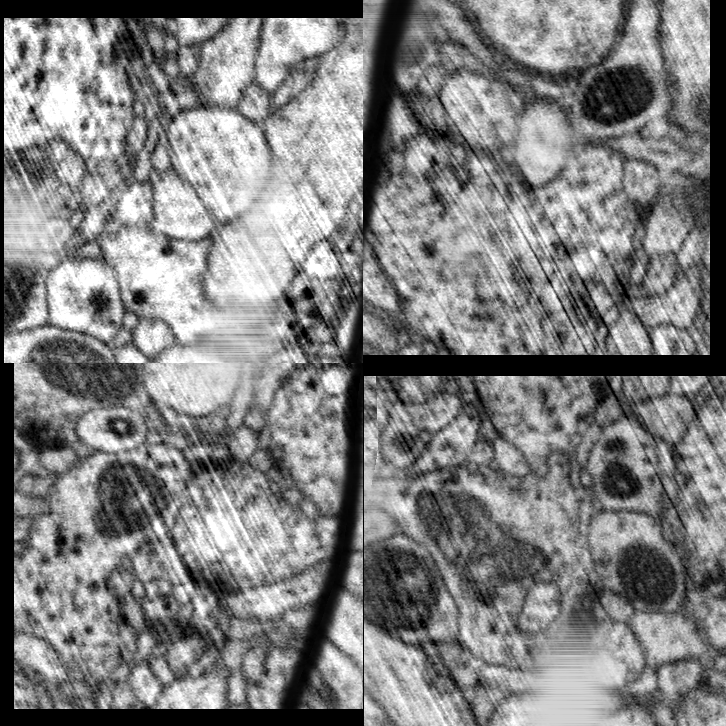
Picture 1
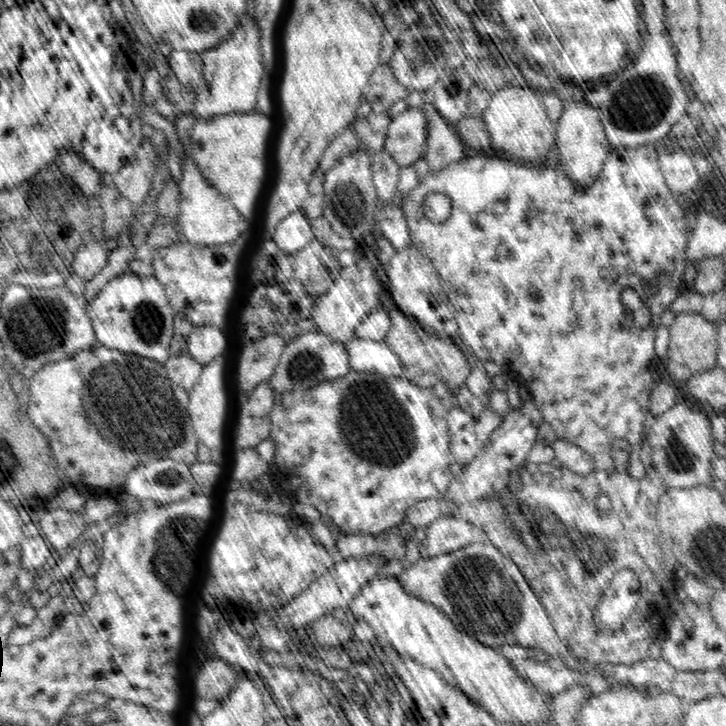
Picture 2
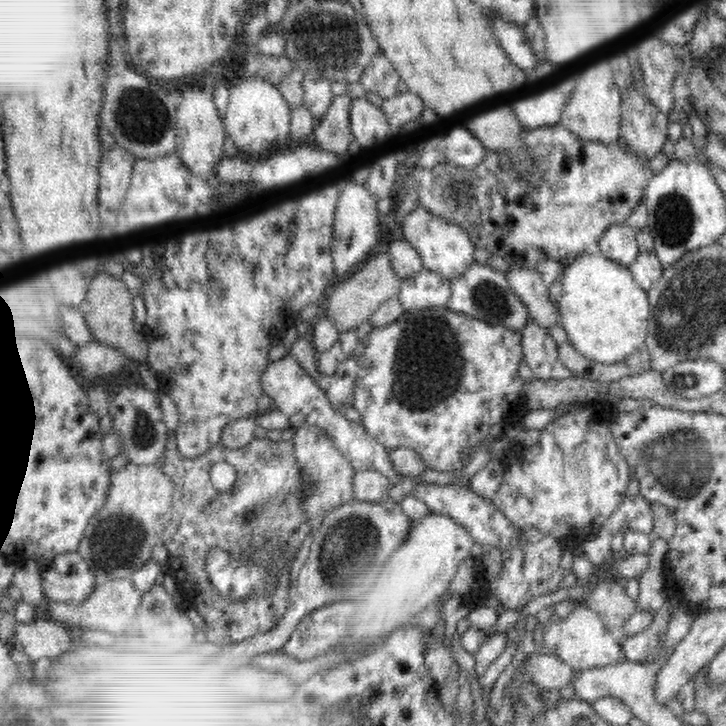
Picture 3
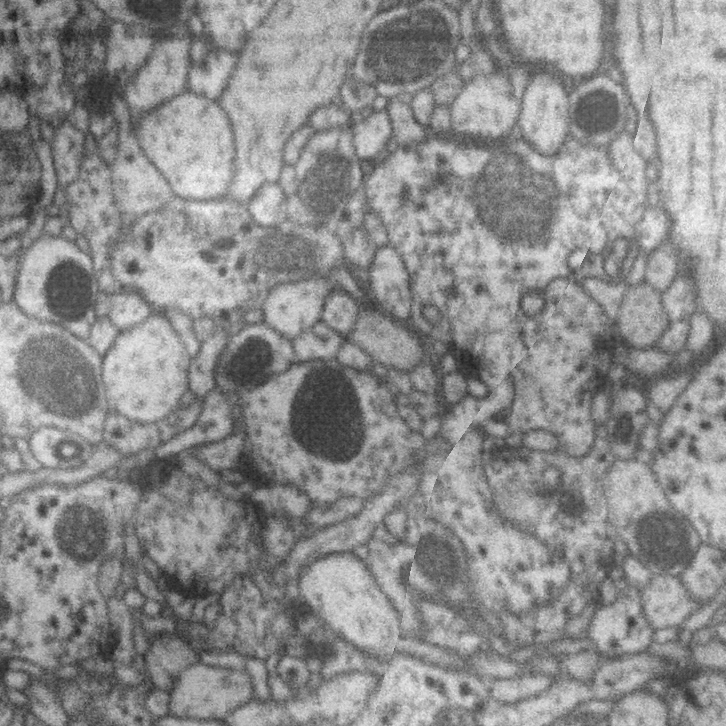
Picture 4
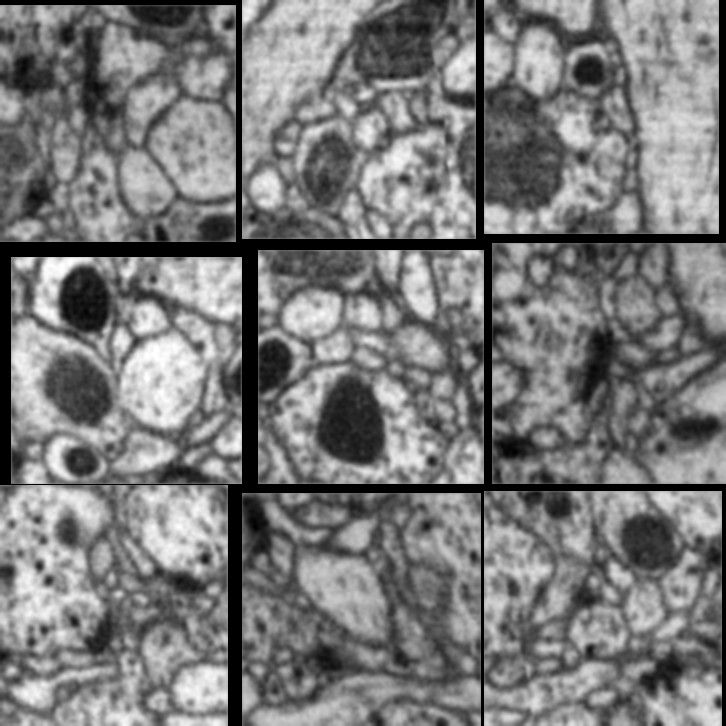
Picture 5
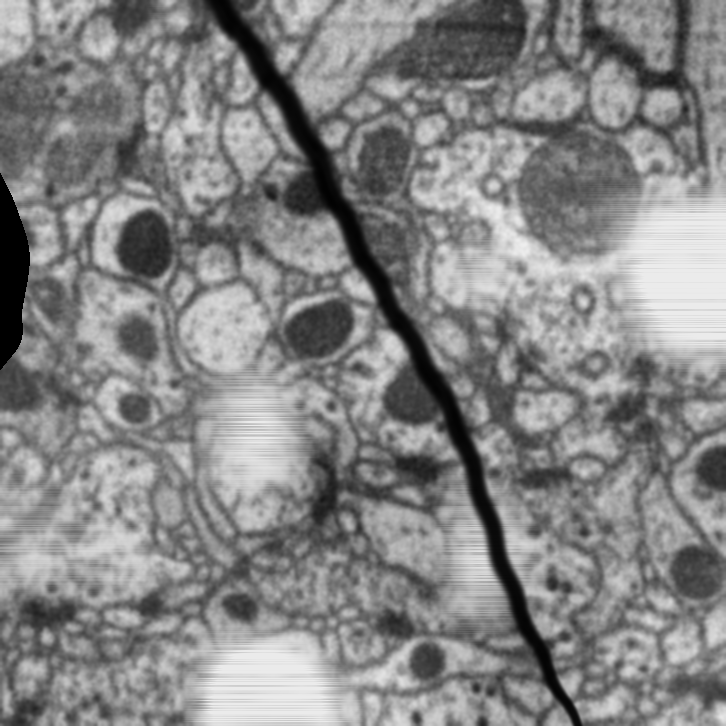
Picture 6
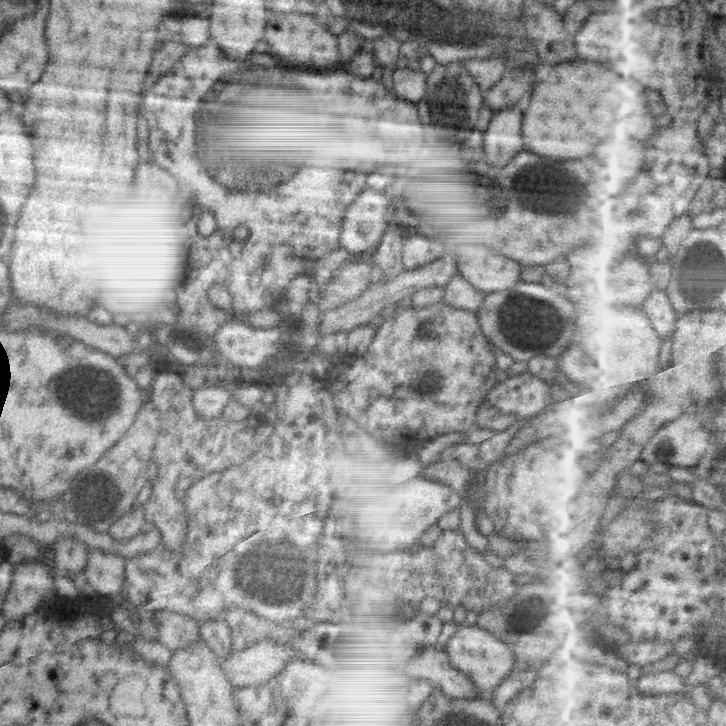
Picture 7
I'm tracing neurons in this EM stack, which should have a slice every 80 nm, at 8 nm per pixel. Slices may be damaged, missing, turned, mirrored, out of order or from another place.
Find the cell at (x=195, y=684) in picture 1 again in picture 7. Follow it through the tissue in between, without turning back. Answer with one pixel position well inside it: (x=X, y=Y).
(x=484, y=660)

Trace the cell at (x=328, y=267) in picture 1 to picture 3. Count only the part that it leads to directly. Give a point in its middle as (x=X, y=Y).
(x=460, y=147)

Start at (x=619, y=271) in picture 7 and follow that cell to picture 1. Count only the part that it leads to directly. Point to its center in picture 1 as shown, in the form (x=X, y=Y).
(x=151, y=336)

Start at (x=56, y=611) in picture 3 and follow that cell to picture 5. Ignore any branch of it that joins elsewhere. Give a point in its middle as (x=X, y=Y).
(x=644, y=607)

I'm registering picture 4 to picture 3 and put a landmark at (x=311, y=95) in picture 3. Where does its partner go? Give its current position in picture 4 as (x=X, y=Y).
(x=430, y=103)

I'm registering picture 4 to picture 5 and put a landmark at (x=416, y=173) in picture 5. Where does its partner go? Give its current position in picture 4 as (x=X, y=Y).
(x=416, y=175)

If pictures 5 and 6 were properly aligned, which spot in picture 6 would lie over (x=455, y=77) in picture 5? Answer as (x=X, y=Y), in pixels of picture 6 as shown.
(x=528, y=112)

